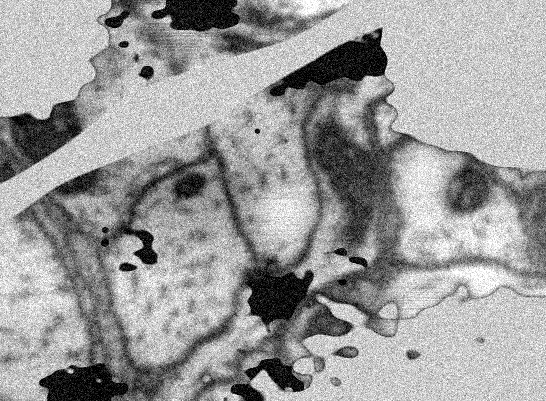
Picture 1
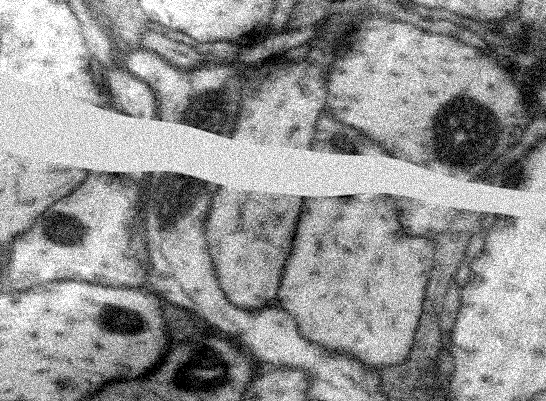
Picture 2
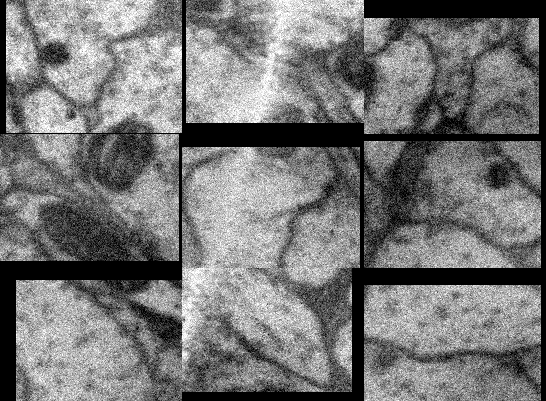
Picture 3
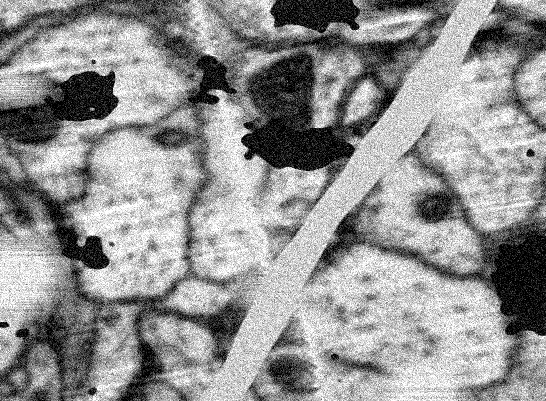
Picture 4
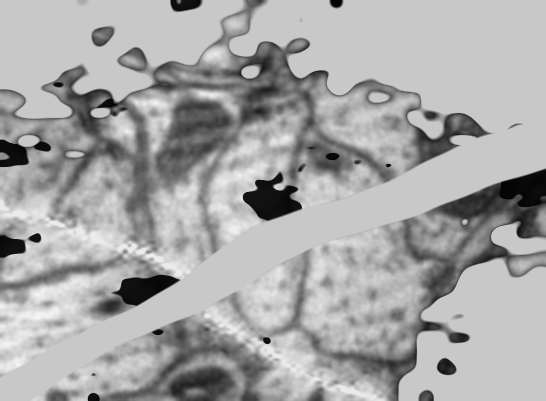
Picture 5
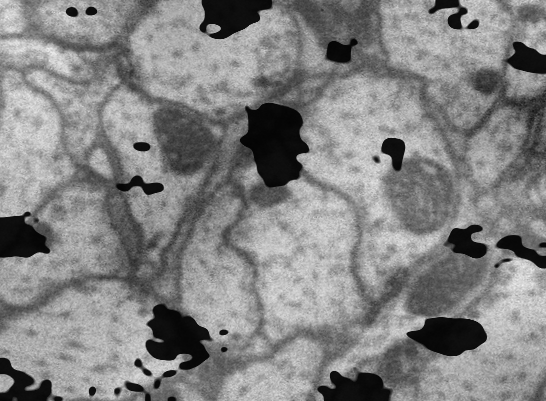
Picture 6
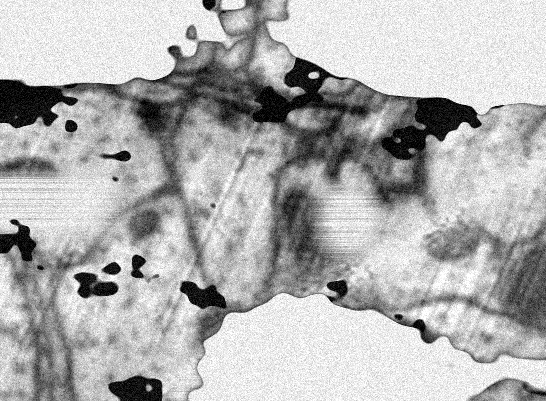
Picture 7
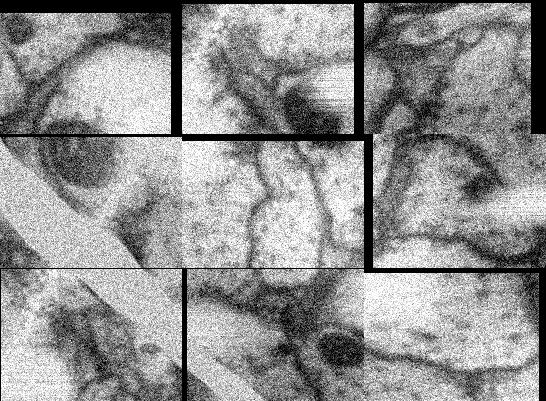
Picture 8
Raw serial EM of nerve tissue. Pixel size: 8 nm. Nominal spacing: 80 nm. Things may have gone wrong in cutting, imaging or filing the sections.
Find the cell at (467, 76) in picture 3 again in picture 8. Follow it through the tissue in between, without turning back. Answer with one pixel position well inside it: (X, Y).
(419, 70)

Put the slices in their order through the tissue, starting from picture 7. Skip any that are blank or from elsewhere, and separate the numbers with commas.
7, 1, 2, 5, 4, 8, 6, 3

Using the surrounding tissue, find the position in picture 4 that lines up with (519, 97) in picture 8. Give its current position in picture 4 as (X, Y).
(510, 128)

